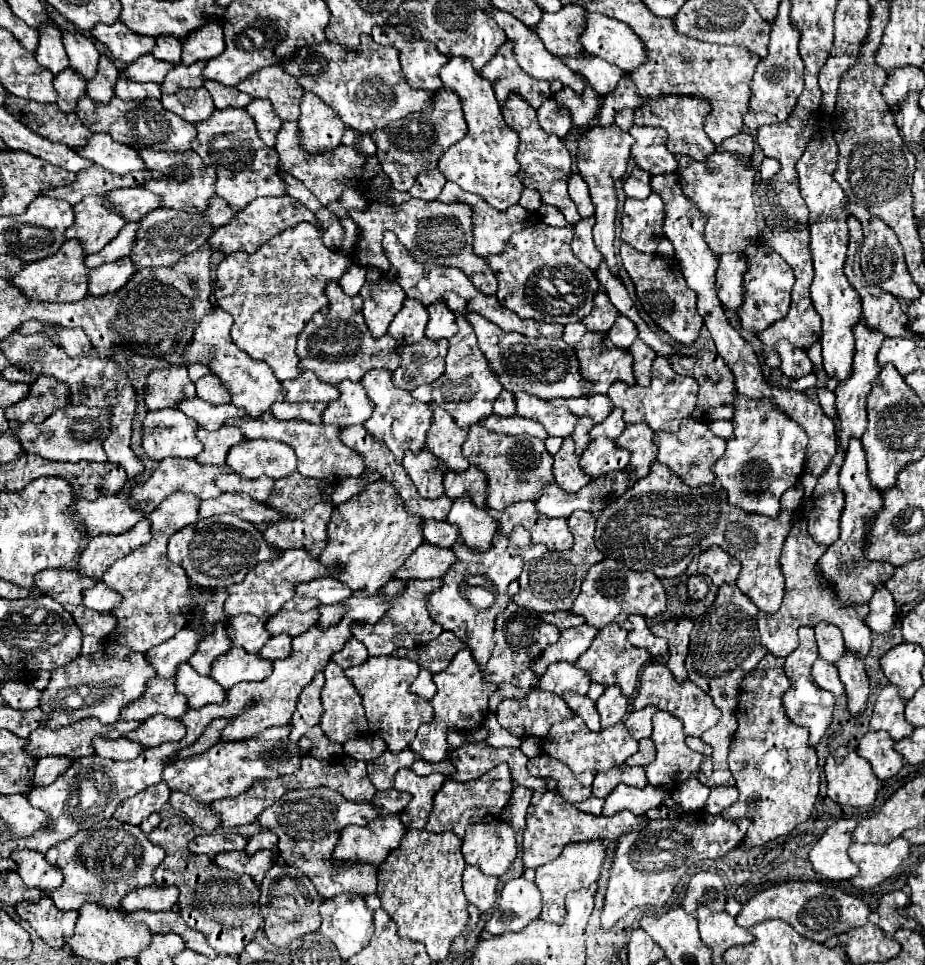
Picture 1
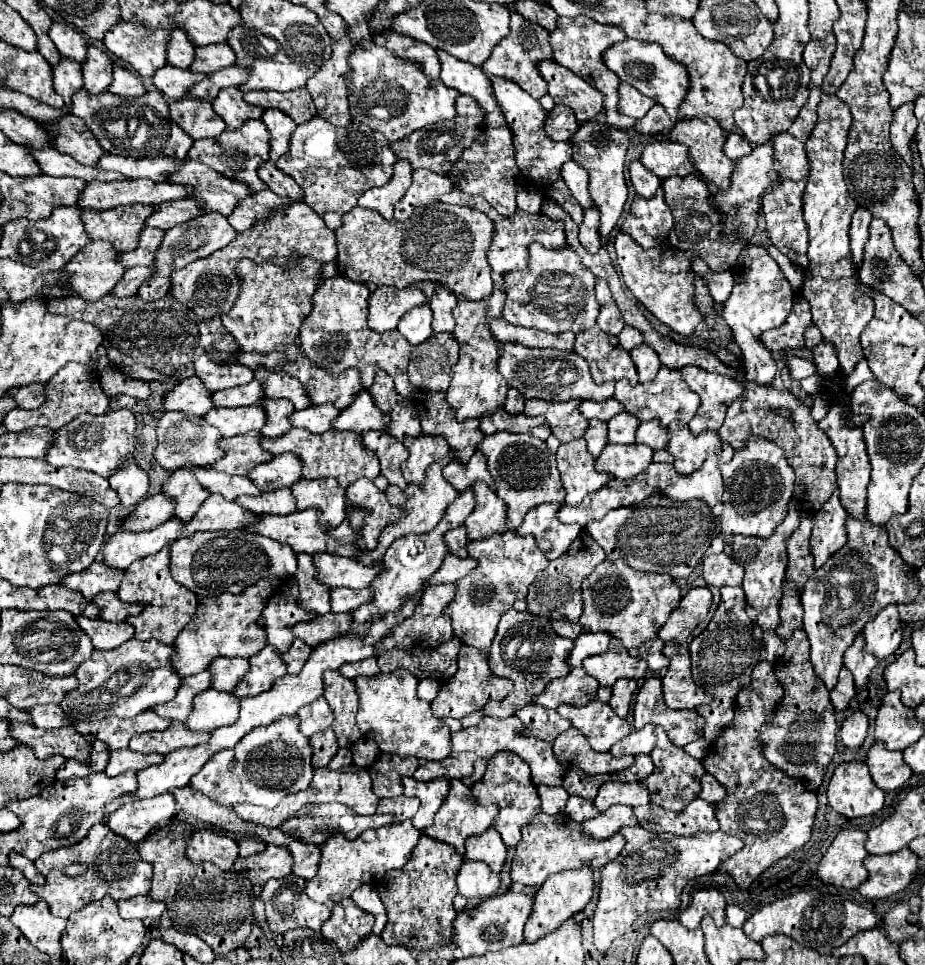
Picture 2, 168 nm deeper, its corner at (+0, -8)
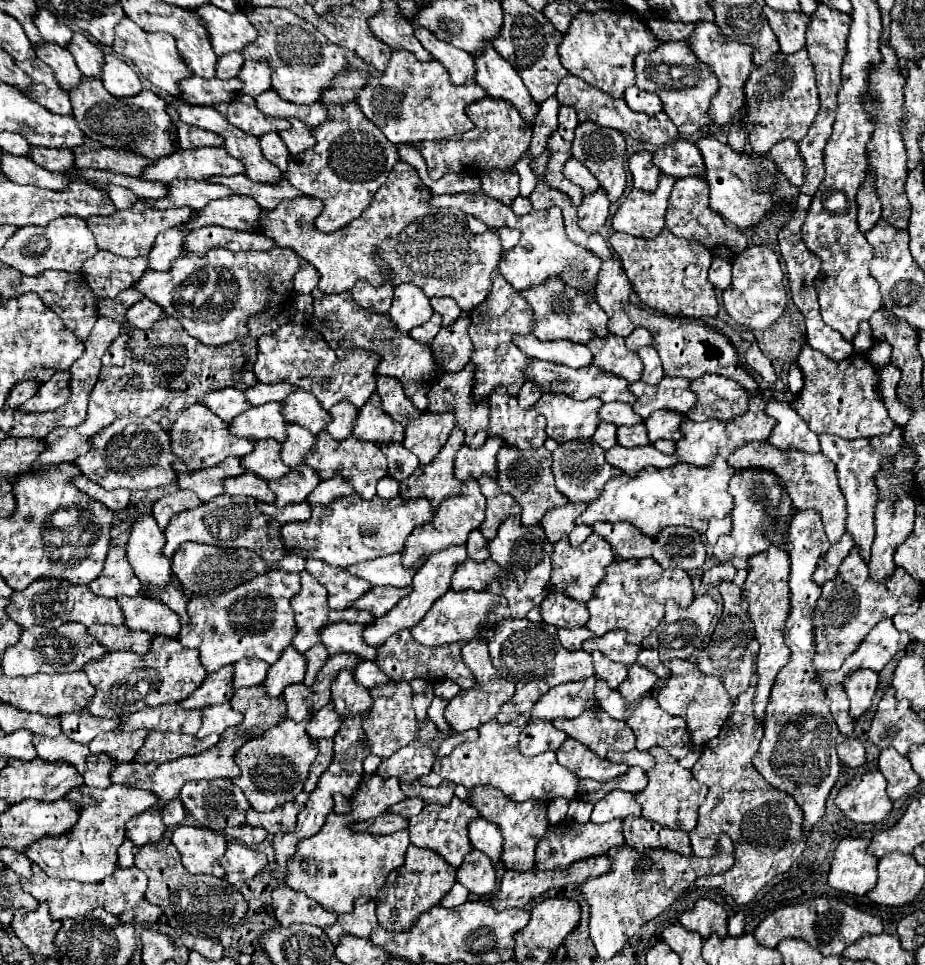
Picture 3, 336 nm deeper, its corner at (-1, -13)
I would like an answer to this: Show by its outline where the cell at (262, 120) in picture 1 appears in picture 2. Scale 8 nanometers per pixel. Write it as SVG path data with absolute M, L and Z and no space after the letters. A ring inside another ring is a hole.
M272 108L264 112L262 122L266 124L266 128L270 132L270 160L276 162L282 154L288 152L288 140L290 140L292 130L296 128L296 124L284 112L272 110Z

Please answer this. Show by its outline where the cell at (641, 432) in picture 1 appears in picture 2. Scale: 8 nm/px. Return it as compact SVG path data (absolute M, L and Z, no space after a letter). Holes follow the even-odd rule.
M658 420L642 422L636 430L636 444L648 444L652 450L666 448L666 428L662 428Z

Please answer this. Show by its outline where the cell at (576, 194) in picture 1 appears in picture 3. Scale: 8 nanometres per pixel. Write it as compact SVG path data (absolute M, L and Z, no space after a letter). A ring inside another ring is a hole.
M573 157L565 163L563 173L565 173L565 177L567 177L571 183L583 187L585 193L591 193L591 191L595 191L595 189L599 187L599 181L595 179L595 175L593 175L581 161L577 161L577 159L573 159Z

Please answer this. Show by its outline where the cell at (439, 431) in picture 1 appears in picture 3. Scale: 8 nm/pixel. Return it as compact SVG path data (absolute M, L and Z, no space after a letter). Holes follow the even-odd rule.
M469 363L465 365L465 369L461 371L453 371L453 373L445 373L429 391L429 407L435 413L443 413L443 411L453 411L455 419L457 419L457 427L461 427L465 431L465 443L471 445L473 449L477 449L479 445L483 445L483 441L487 439L487 427L489 427L489 403L485 401L475 401L473 397L473 385L475 385L475 365Z

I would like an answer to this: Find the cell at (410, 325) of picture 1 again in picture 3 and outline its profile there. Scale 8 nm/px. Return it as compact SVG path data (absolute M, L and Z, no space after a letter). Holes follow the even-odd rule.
M433 313L433 317L431 317L427 323L417 325L417 327L411 329L409 333L411 333L411 337L415 337L415 341L431 343L431 341L435 339L435 335L439 333L441 327L443 327L443 325L441 325L441 317L439 317L439 313Z

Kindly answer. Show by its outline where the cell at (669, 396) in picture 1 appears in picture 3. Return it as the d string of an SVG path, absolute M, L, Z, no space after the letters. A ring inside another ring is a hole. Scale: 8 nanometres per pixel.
M663 377L659 385L633 383L631 391L637 395L633 409L641 419L647 419L655 409L671 409L685 415L695 405L695 393L683 377Z

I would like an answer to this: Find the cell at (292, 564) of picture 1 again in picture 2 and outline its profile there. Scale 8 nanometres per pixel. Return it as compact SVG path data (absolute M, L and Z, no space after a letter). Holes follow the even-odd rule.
M314 554L314 568L316 578L328 588L368 588L370 582L384 568L384 564L374 568L356 564L354 558L342 558L334 554Z

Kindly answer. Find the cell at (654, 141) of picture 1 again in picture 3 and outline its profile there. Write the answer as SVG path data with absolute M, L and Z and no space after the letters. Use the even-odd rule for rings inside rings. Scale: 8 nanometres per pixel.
M679 139L675 141L675 145L665 145L663 149L659 149L653 155L653 161L661 169L661 173L673 175L677 179L689 175L701 175L705 169L699 147L685 139Z

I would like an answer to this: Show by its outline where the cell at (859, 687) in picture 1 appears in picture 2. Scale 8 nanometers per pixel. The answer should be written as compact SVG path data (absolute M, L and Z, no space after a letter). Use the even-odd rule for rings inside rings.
M854 710L846 716L840 728L840 740L848 748L860 748L868 732L868 716L862 710Z

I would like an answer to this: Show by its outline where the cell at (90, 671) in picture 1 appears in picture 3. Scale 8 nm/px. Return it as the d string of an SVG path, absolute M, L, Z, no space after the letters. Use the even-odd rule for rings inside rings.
M155 637L151 653L135 655L131 651L115 651L103 657L103 661L93 661L85 669L91 685L97 693L89 701L87 711L97 717L125 717L143 707L155 707L163 703L177 703L187 699L207 677L197 649L183 647L177 639Z

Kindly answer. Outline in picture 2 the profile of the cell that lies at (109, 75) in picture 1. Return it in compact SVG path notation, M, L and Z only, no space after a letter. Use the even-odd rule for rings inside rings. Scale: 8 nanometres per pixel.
M96 46L88 48L88 60L82 64L84 72L84 90L90 94L102 94L112 82L112 60L106 52Z

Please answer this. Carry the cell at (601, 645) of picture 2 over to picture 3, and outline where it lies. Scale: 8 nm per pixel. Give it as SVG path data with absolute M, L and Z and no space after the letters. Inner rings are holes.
M615 629L603 637L595 637L591 641L583 643L585 651L601 651L607 655L611 661L619 661L625 665L633 665L637 659L637 653L641 651L641 645L633 645L627 641L627 631L625 629Z

